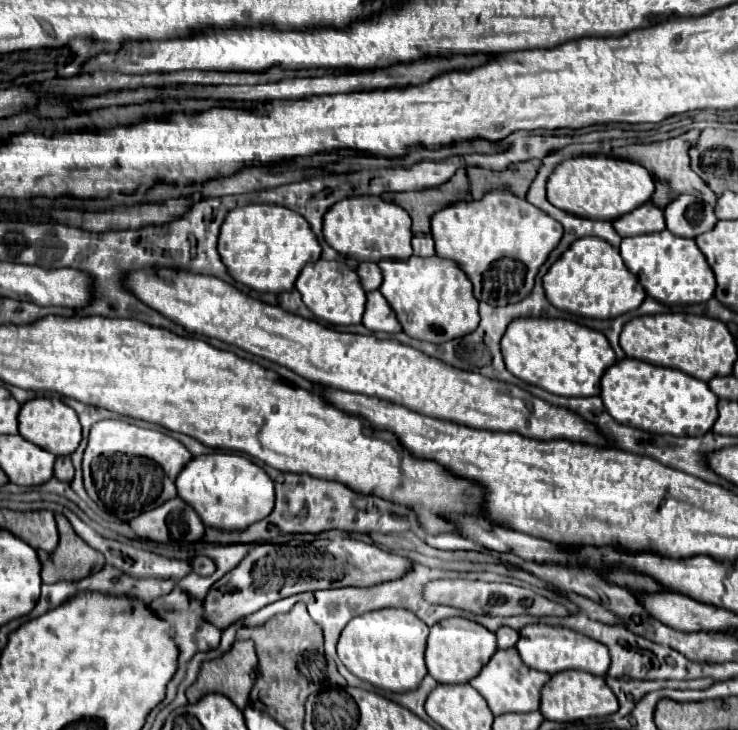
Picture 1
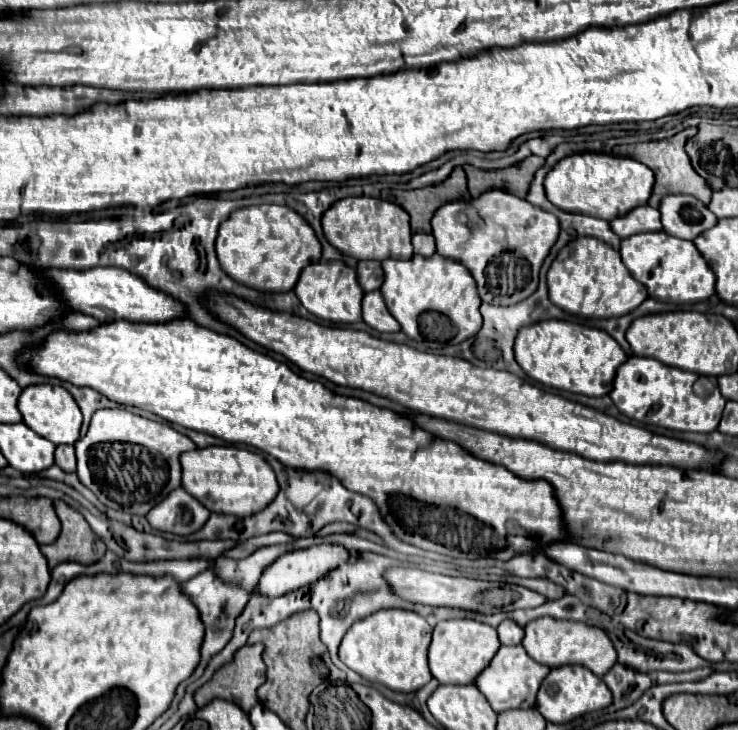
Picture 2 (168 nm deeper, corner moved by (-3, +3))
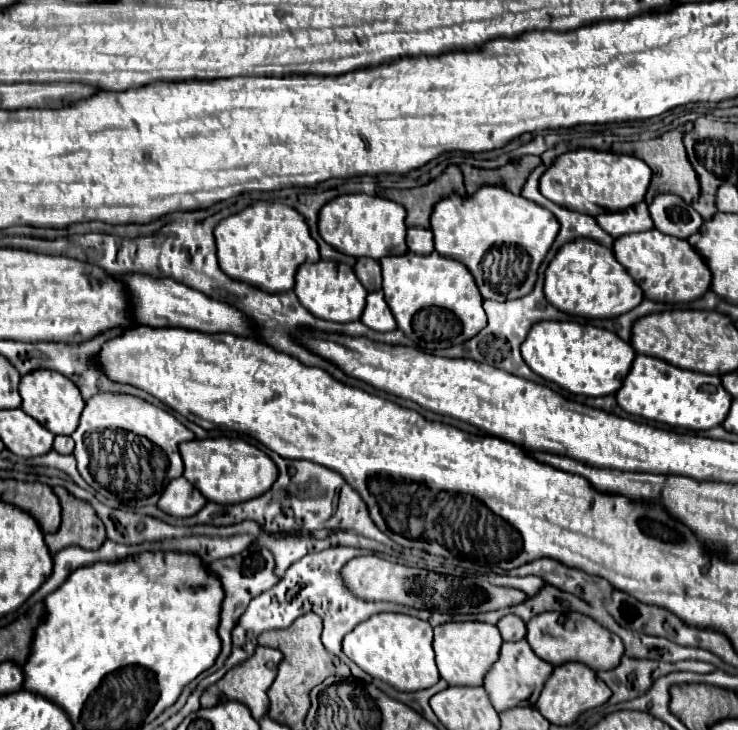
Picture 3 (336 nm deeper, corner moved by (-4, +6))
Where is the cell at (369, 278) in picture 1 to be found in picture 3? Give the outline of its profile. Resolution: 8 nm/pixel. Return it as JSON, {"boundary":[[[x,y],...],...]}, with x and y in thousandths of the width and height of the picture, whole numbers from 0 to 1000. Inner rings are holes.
{"boundary":[[[488,352],[480,363],[482,379],[491,385],[491,390],[499,399],[515,399],[518,396],[518,377],[515,377],[515,360],[501,352]]]}

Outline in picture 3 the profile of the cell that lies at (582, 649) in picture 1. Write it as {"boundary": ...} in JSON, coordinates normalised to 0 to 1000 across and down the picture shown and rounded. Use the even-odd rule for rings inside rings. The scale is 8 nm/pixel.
{"boundary":[[[740,837],[729,845],[721,845],[713,853],[713,859],[715,859],[713,875],[724,889],[724,895],[740,903],[743,908],[748,908],[751,914],[759,908],[783,905],[797,911],[805,919],[821,919],[821,916],[832,916],[840,900],[846,897],[843,875],[835,867],[818,862],[810,851],[783,837],[762,837],[762,840]]]}

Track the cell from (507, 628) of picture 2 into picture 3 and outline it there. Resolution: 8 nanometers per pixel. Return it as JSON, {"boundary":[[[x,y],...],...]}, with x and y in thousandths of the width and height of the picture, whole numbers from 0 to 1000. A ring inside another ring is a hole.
{"boundary":[[[686,842],[675,851],[672,859],[678,862],[683,878],[705,878],[705,875],[713,873],[713,853],[705,845]]]}

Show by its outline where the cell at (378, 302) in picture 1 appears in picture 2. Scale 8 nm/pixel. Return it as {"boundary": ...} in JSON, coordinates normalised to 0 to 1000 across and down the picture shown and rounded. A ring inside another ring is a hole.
{"boundary":[[[514,397],[497,400],[492,405],[492,438],[503,449],[508,449],[514,455],[541,455],[543,452],[541,444],[538,444],[538,438],[524,425],[519,403]]]}

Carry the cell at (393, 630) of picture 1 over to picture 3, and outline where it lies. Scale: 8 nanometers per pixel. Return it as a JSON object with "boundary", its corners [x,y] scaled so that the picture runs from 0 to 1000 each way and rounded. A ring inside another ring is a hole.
{"boundary":[[[507,842],[499,851],[491,851],[491,856],[482,856],[482,862],[466,873],[463,889],[491,919],[534,938],[542,947],[580,944],[596,930],[585,892],[585,856],[556,842]]]}

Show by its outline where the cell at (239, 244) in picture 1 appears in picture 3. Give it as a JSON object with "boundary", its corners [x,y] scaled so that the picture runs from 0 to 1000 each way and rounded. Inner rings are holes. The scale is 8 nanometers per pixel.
{"boundary":[[[344,278],[331,289],[301,300],[290,314],[290,325],[298,368],[309,379],[344,390],[355,399],[393,399],[398,393],[401,368],[409,360],[434,358],[431,333],[420,325],[412,297],[382,278]]]}

